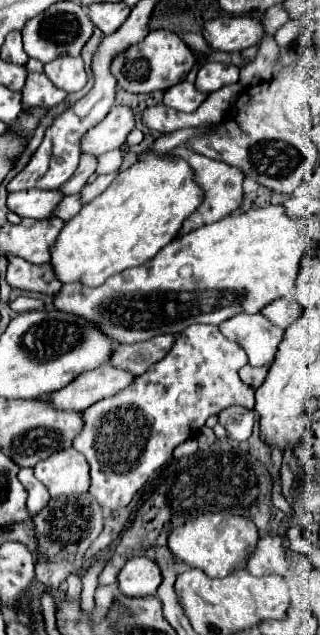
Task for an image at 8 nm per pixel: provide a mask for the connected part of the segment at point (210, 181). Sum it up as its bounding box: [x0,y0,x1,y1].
[172,146,244,234]

